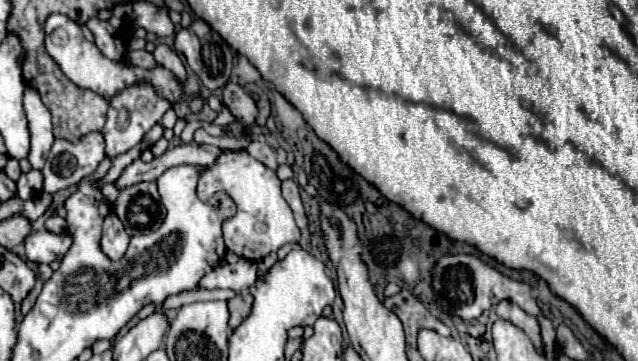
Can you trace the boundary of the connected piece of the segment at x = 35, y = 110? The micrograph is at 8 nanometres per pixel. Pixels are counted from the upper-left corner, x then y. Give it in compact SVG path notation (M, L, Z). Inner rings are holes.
M31 86L25 88L23 108L29 120L29 132L31 132L31 152L27 160L35 170L41 170L55 140L53 126L51 126L51 112L47 110L47 106L43 106L39 92L31 90Z

